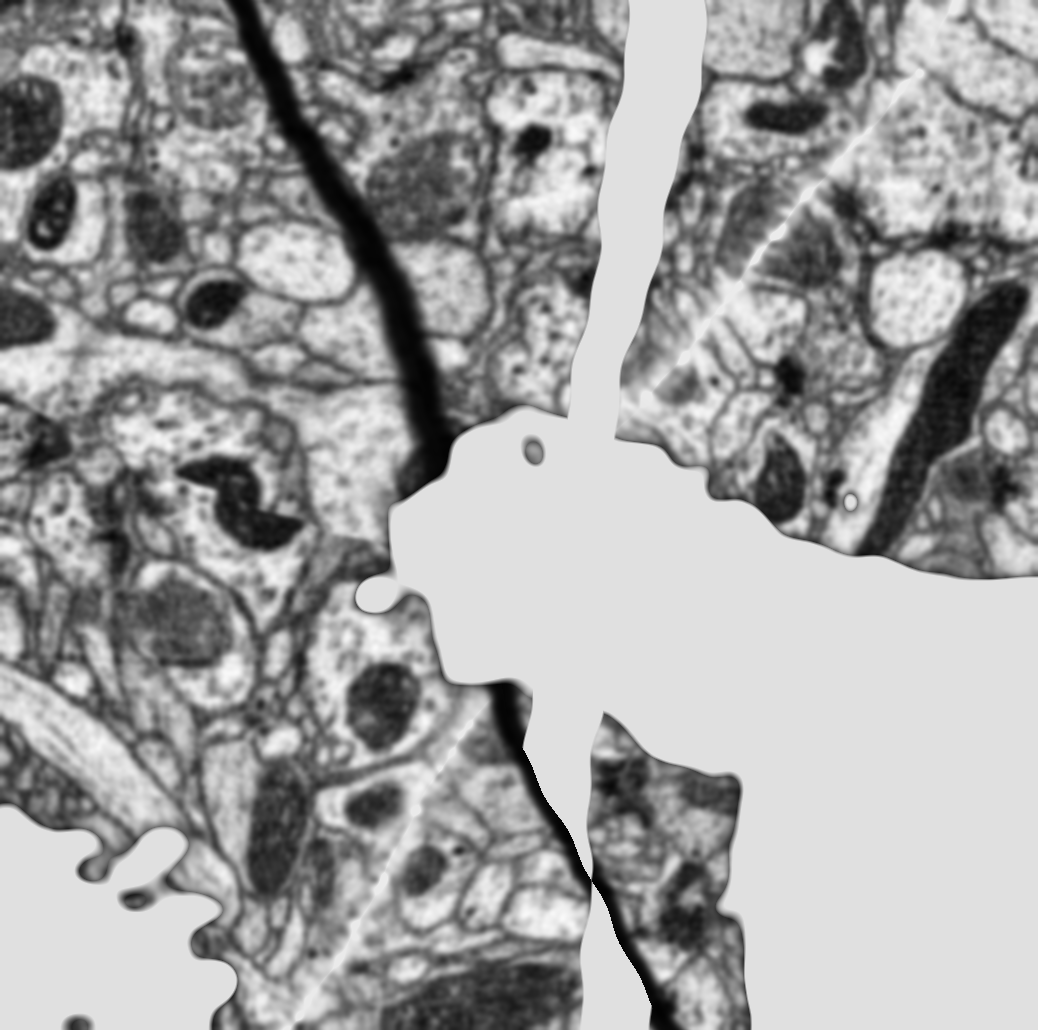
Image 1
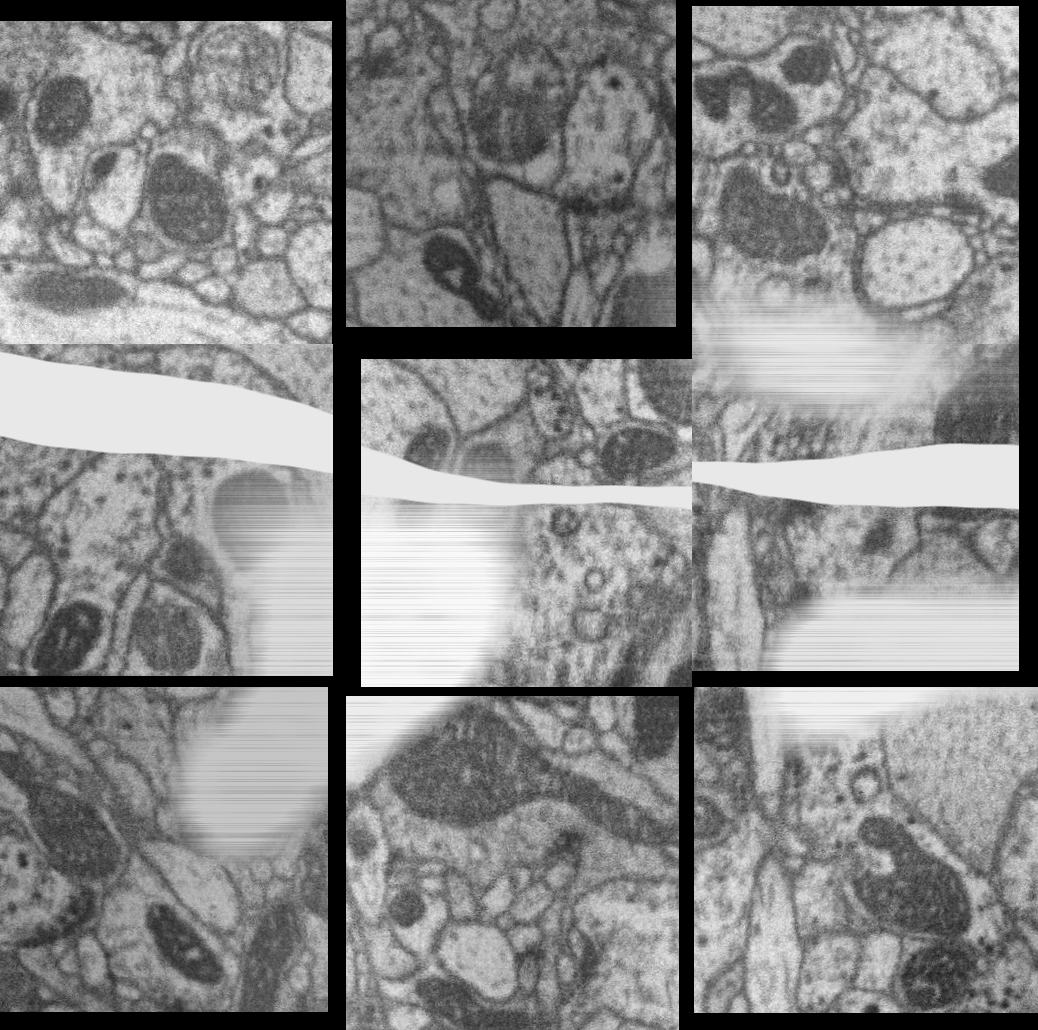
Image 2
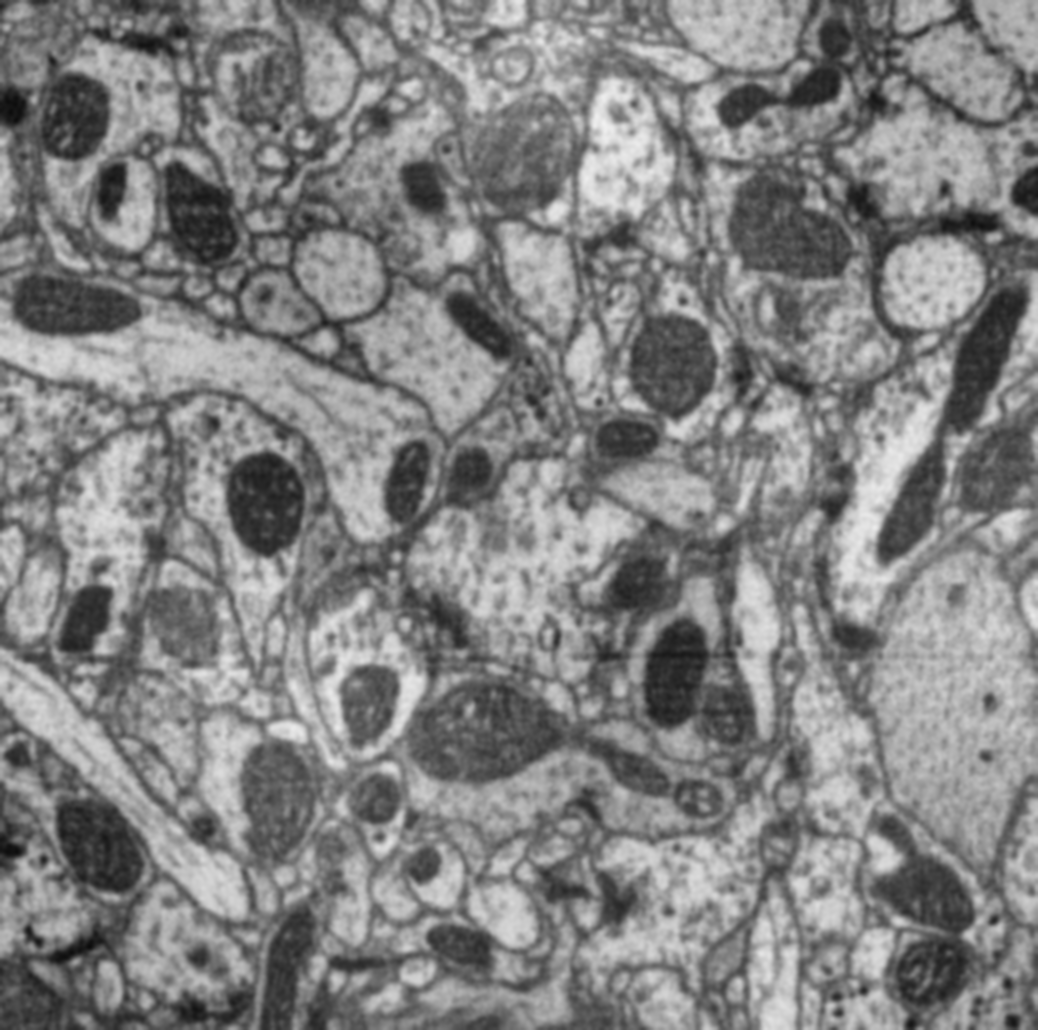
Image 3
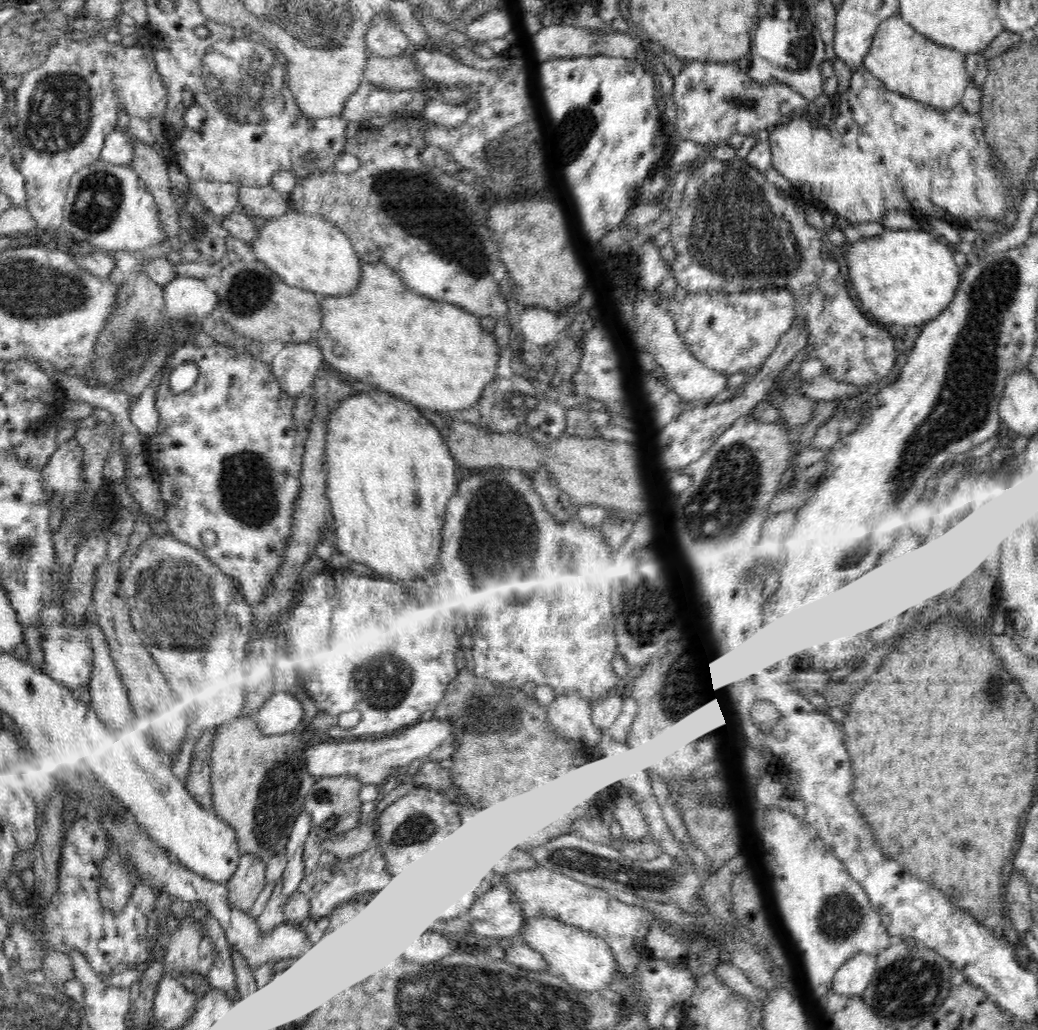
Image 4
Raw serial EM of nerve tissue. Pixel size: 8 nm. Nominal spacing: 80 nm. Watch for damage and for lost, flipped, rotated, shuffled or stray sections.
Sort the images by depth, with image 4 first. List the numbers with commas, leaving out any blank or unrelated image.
4, 1, 3, 2

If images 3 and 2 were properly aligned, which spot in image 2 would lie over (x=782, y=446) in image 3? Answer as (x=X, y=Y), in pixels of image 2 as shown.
(x=764, y=416)

